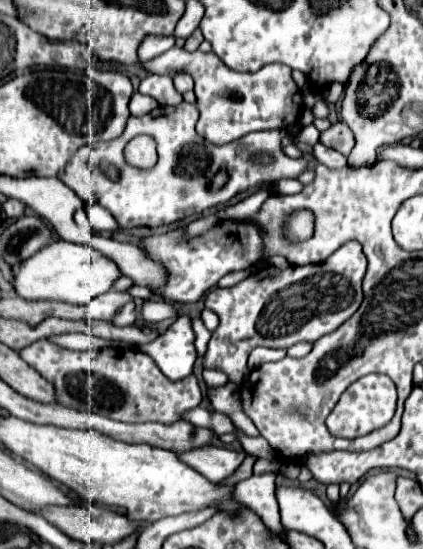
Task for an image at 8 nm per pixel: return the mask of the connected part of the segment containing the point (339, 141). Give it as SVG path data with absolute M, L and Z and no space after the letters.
M336 122L334 126L330 126L326 132L322 132L320 142L326 148L338 150L340 154L348 156L354 148L354 134L350 132L350 128L344 122Z

